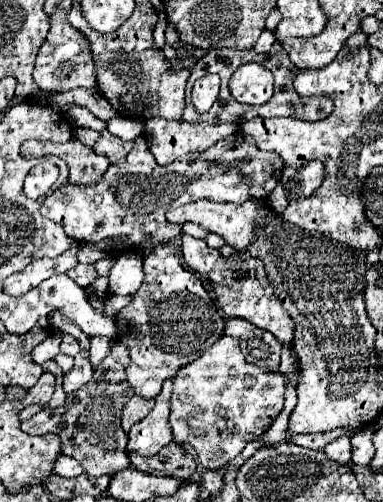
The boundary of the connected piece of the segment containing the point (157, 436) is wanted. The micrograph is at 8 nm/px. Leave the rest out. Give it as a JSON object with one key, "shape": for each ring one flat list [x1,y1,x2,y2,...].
{"shape":[[167,379,163,383,163,391,155,397,155,407,149,411,145,419,135,423,129,431,129,451,137,451,139,455,155,455,173,441,171,425,169,425,169,413,171,413,171,385,173,379]]}

